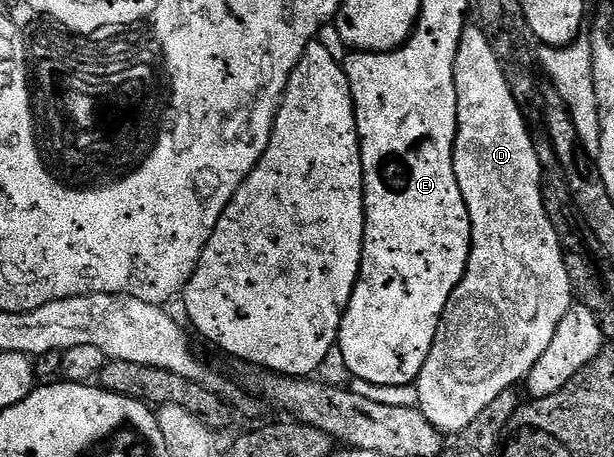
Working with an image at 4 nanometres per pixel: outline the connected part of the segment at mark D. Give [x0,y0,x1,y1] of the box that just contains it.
[416,24,576,436]

